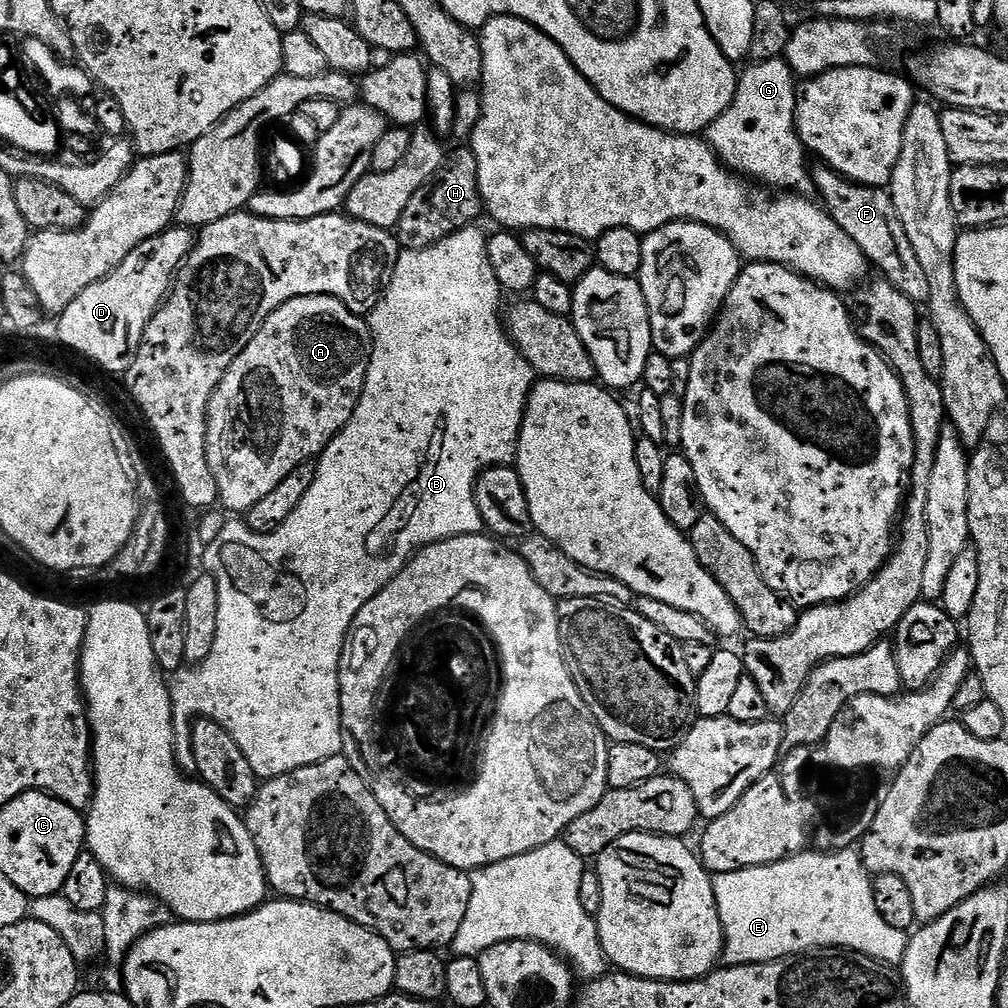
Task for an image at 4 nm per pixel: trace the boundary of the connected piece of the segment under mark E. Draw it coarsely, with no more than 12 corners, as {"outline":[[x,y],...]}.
{"outline":[[849,846],[712,876],[725,965],[900,966]]}

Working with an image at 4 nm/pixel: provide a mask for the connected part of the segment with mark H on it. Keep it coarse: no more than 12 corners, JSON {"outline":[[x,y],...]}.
{"outline":[[471,147],[447,153],[394,229],[421,252],[475,225],[484,200]]}

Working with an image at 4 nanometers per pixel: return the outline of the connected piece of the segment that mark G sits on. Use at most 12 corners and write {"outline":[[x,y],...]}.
{"outline":[[784,58],[739,73],[706,129],[749,181],[811,193],[796,133],[798,77]]}

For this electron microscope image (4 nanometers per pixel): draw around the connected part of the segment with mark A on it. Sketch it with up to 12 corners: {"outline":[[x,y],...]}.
{"outline":[[266,318],[208,403],[219,507],[246,514],[350,422],[370,324]]}

